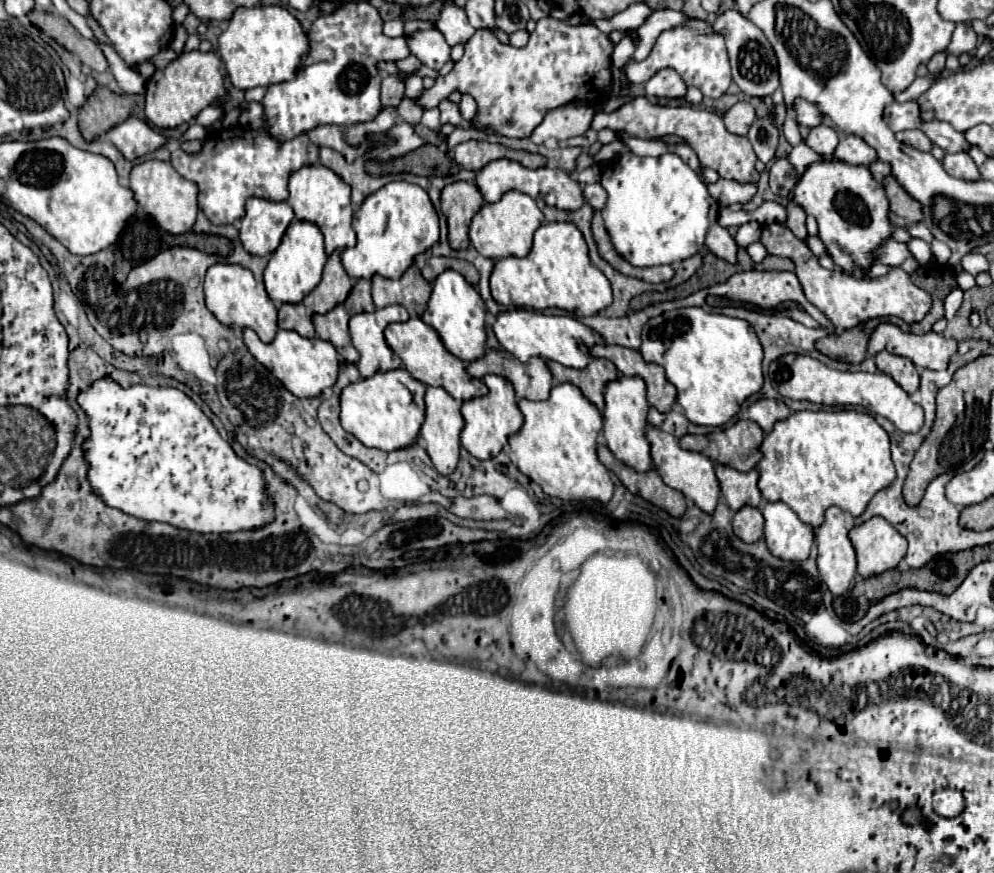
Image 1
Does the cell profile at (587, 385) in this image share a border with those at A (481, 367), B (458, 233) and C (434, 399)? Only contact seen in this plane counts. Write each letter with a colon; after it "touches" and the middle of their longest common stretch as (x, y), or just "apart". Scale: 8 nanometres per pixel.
A: touches (549, 371)
B: apart
C: apart

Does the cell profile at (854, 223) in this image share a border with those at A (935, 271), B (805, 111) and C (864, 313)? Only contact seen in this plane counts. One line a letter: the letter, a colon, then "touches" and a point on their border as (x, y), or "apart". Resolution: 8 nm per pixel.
A: apart
B: apart
C: touches (850, 274)

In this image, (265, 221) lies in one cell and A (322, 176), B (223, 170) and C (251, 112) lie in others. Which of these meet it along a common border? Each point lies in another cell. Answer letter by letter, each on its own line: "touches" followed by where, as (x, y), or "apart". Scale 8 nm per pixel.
A: touches (292, 209)
B: touches (261, 197)
C: apart

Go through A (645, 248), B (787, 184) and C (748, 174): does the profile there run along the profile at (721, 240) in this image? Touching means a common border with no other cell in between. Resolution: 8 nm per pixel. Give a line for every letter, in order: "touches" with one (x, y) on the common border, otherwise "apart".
A: touches (706, 233)
B: apart
C: apart

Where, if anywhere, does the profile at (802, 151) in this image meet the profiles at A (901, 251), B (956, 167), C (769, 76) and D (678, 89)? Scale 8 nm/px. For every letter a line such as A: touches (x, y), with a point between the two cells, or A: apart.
A: apart
B: apart
C: apart
D: apart

